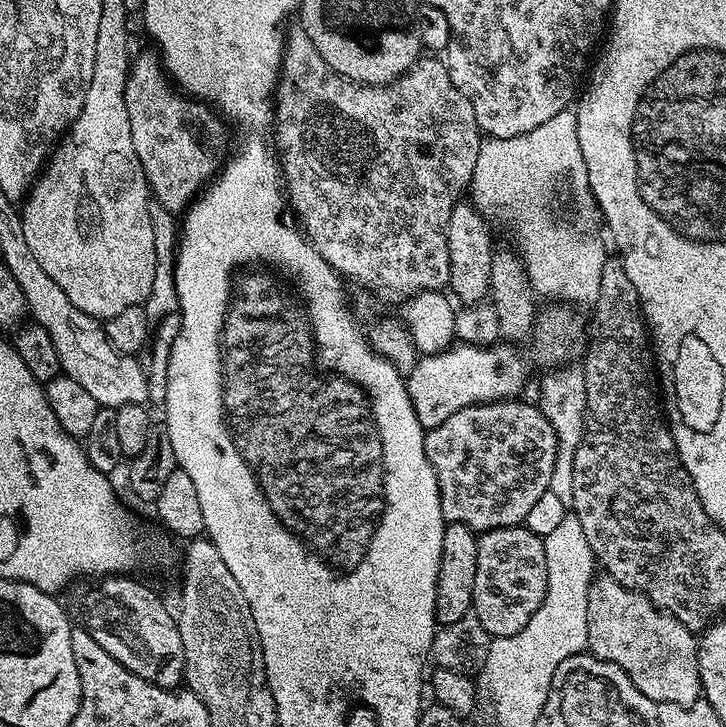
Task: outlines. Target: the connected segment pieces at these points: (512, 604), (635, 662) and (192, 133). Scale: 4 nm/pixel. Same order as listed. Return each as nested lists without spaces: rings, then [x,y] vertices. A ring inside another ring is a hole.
[[[528,526],[495,528],[479,533],[478,570],[474,570],[472,612],[482,622],[489,636],[518,634],[542,606],[546,594],[546,550],[544,536],[531,532]]]
[[[597,575],[586,598],[586,622],[587,651],[621,668],[646,698],[687,708],[701,699],[697,637],[678,618],[655,608],[641,592],[623,588],[613,576]]]
[[[155,51],[144,52],[137,60],[135,57],[131,61],[124,101],[126,114],[130,117],[130,138],[134,138],[134,154],[138,154],[138,162],[142,162],[142,170],[148,179],[153,201],[160,203],[173,214],[183,213],[225,163],[230,152],[229,125],[209,105],[173,87]]]

